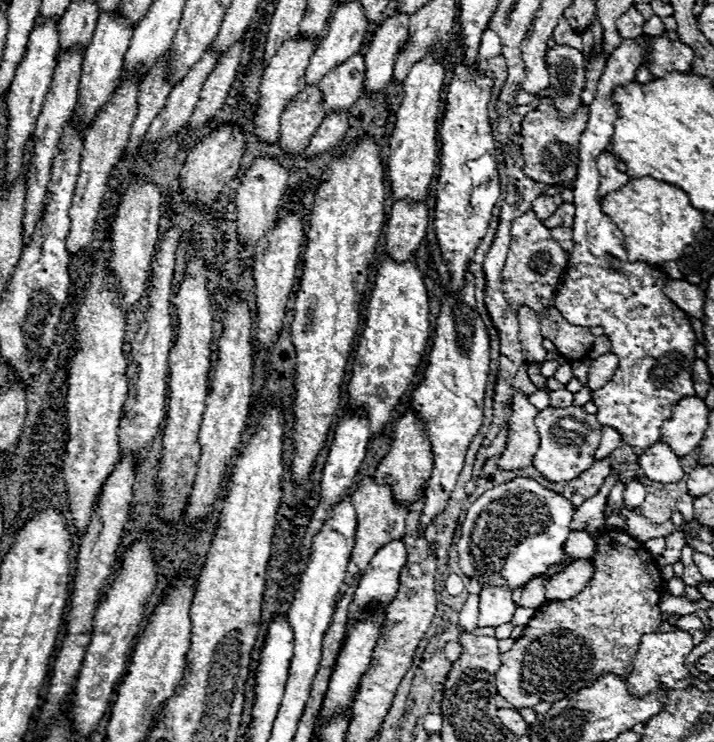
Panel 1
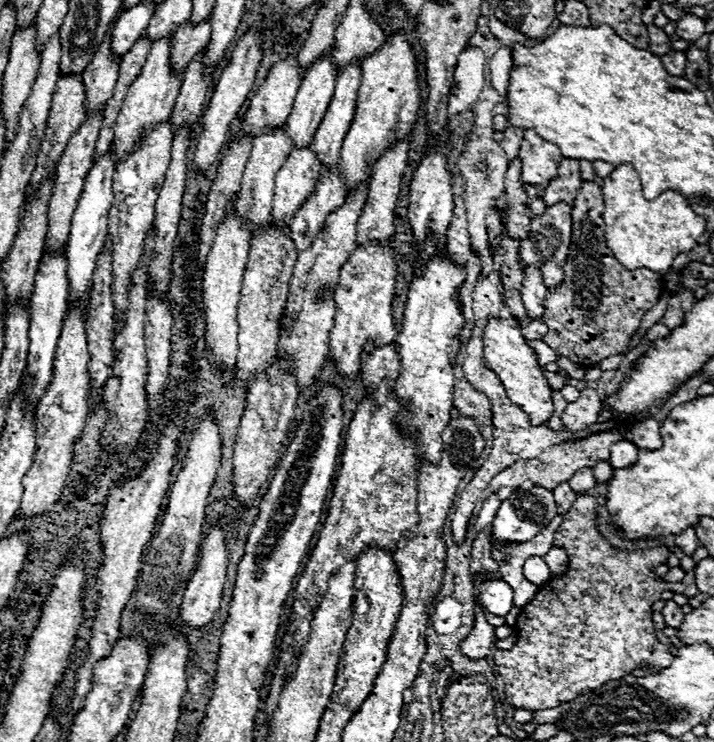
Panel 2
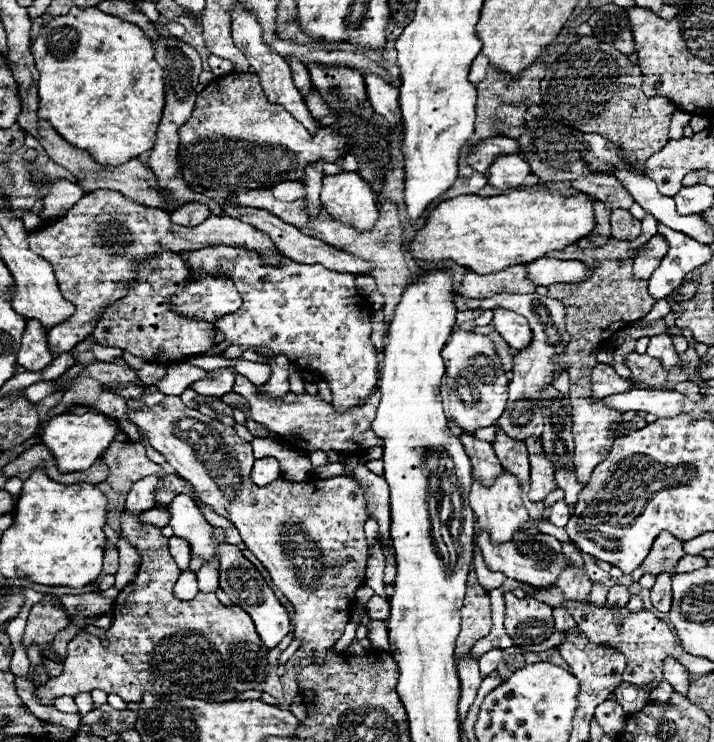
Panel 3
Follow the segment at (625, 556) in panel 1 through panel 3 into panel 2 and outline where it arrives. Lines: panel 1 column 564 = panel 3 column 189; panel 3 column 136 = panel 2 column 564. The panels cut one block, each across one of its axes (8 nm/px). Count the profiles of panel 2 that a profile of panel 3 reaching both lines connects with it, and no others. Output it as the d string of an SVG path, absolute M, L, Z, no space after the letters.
M576 496L572 508L564 514L562 528L556 530L554 536L554 546L566 550L568 570L562 576L544 582L542 588L536 592L534 600L520 610L518 620L514 624L514 646L510 650L494 650L492 654L496 672L504 678L504 700L516 710L524 708L536 712L556 708L558 704L572 700L572 696L580 694L582 690L600 688L610 680L618 680L632 670L638 670L640 664L646 664L646 668L666 668L672 662L670 650L654 634L652 604L660 600L660 594L664 590L692 598L694 594L698 594L694 576L688 574L680 584L660 580L654 574L654 568L668 560L670 550L666 546L642 548L632 552L614 548L598 528L596 508L598 500L594 496Z

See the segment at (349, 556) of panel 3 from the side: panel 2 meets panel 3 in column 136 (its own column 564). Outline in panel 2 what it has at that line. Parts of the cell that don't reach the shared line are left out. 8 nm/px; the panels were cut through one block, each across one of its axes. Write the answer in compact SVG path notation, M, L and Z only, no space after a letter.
M586 388L580 392L580 398L576 402L570 402L566 406L560 420L570 432L586 432L590 426L598 422L600 410L602 410L600 396L596 394L596 390Z

